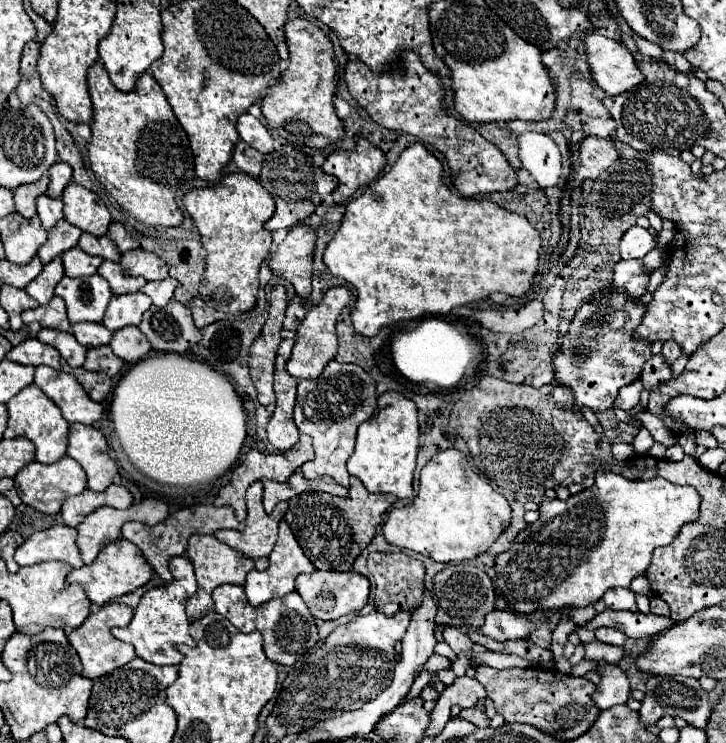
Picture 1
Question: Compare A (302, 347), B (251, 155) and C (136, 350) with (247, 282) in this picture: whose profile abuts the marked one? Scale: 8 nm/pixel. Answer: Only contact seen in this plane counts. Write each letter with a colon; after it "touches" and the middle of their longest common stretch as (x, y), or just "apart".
A: apart
B: touches (247, 173)
C: apart

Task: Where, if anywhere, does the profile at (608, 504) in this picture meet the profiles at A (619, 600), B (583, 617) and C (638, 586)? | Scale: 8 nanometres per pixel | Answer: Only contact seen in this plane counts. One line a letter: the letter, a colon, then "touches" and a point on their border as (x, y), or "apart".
A: touches (612, 588)
B: touches (581, 607)
C: touches (634, 578)

